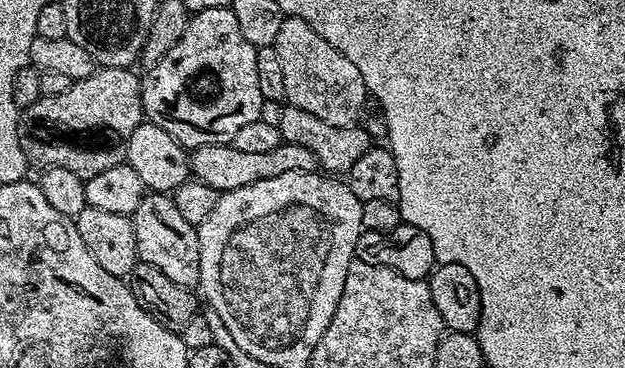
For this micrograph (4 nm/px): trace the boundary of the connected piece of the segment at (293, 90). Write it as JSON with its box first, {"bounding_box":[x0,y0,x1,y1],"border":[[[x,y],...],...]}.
{"bounding_box":[272,16,367,126],"border":[[[286,16],[283,24],[279,24],[279,36],[275,36],[272,46],[279,52],[288,105],[303,108],[303,112],[311,112],[311,116],[319,116],[319,120],[336,126],[351,126],[360,119],[357,117],[367,103],[367,91],[359,68],[355,68],[339,48],[331,48],[307,20]]]}

